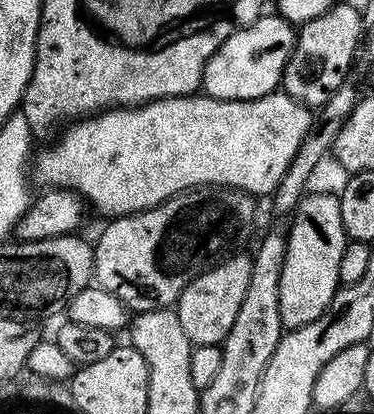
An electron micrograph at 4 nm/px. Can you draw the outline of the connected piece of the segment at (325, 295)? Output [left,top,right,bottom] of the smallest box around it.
[279,193,347,330]

